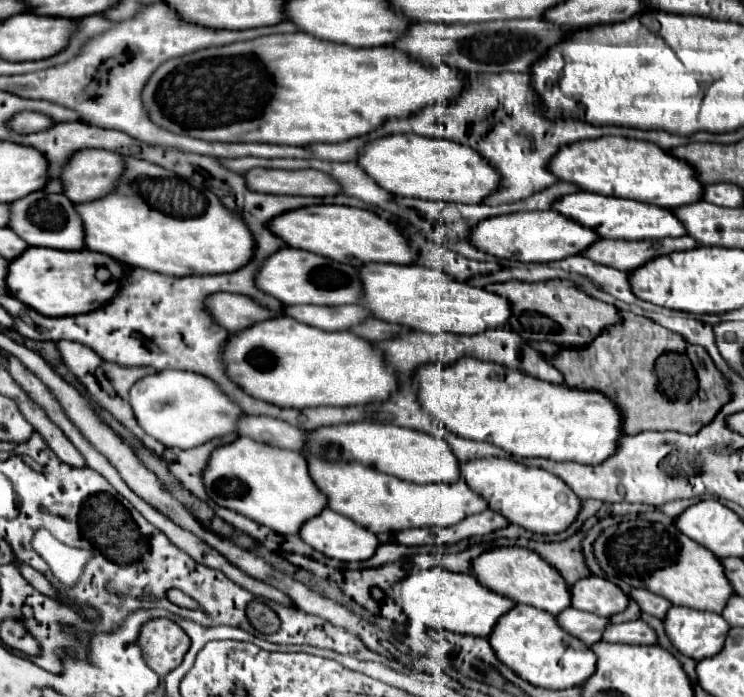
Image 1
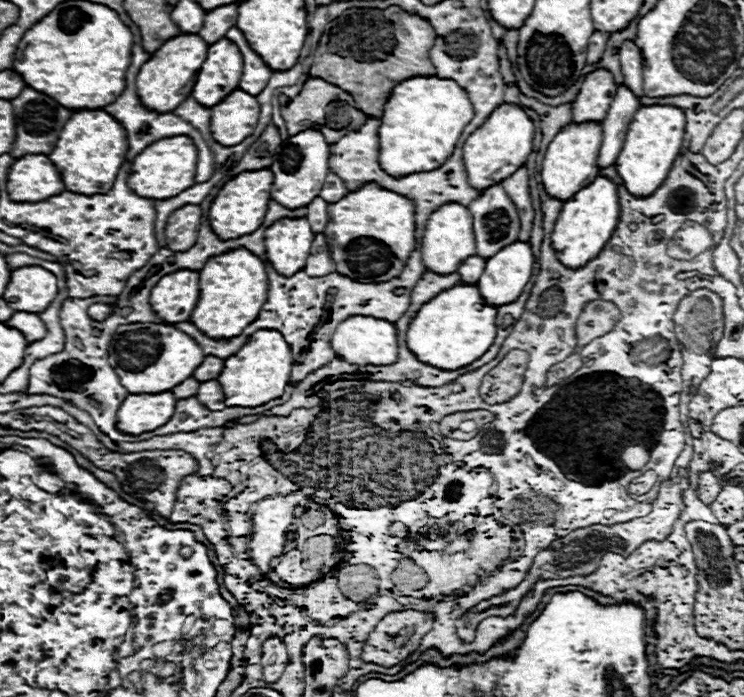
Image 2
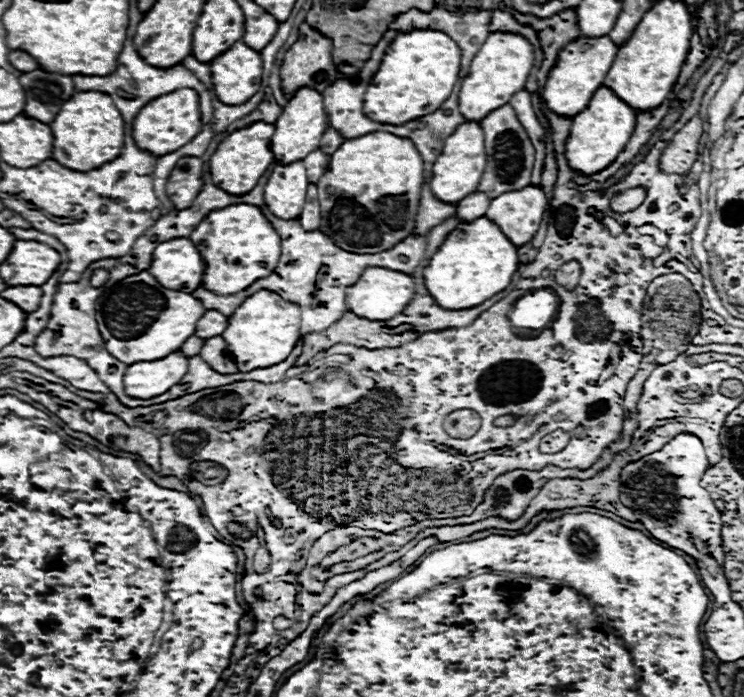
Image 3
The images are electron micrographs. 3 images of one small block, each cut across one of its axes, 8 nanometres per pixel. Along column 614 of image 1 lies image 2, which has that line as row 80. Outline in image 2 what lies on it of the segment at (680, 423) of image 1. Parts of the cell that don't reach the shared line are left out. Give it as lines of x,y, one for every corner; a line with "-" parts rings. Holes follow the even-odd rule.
390,6
386,10
370,10
370,8
350,8
342,14
342,18
336,18
332,24
326,24
326,30
320,38
320,44
314,52
314,62
310,68
312,78
322,78
344,92
348,92
358,108
368,114
370,118
380,118
384,112
386,98
392,94
392,88
396,82
402,82
412,76
434,76
436,70
428,58
430,48
434,46
436,34
434,28
428,22
422,22
418,16
406,14
398,6

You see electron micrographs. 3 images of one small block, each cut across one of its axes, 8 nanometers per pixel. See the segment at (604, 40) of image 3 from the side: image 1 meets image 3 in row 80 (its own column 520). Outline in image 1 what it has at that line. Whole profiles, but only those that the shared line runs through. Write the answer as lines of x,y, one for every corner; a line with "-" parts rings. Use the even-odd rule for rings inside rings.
506,546
488,550
474,560
474,574
484,586
490,586
490,590
498,594
506,594
516,604
530,604
542,610
550,610
552,614
560,614
562,610
570,608
572,602
570,586
568,582
564,582
558,568
554,568
552,564
542,560
538,552
528,548

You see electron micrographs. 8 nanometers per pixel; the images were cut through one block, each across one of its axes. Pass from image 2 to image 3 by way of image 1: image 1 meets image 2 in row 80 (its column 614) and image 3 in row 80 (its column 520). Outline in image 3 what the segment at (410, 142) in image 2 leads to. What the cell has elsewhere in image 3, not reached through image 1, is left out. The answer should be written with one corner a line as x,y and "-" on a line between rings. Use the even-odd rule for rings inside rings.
414,30
398,34
386,48
380,70
372,78
364,96
364,114
374,122
406,124
420,116
426,116
442,106
450,96
460,72
460,48
442,32

